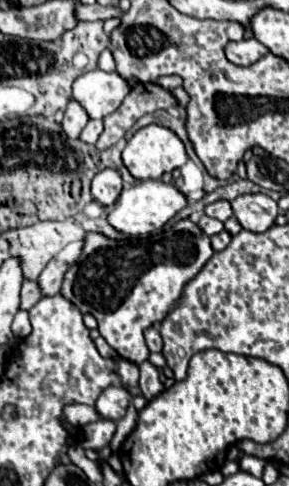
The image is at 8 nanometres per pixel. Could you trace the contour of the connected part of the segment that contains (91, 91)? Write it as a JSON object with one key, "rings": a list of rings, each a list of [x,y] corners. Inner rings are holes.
{"rings":[[[93,69],[75,79],[71,99],[83,105],[89,119],[103,119],[121,105],[127,93],[129,87],[119,73]]]}

